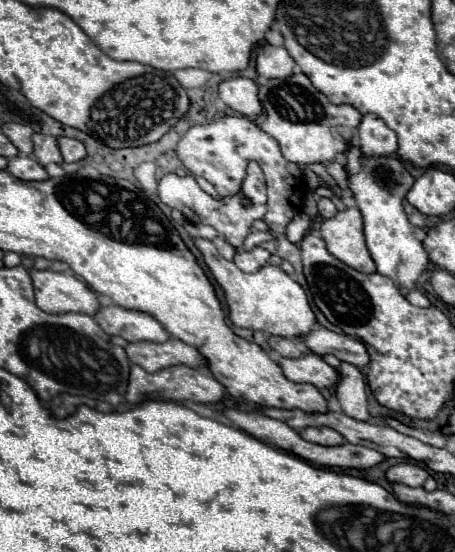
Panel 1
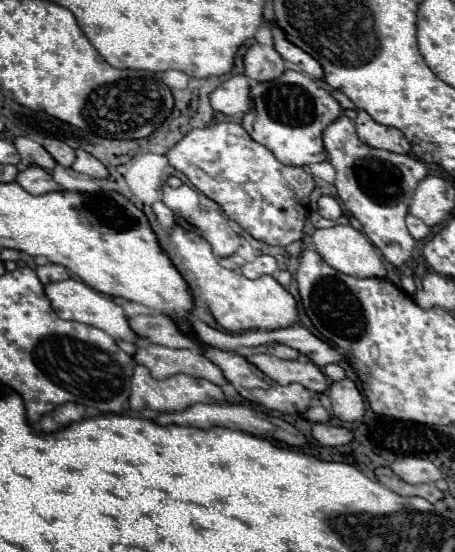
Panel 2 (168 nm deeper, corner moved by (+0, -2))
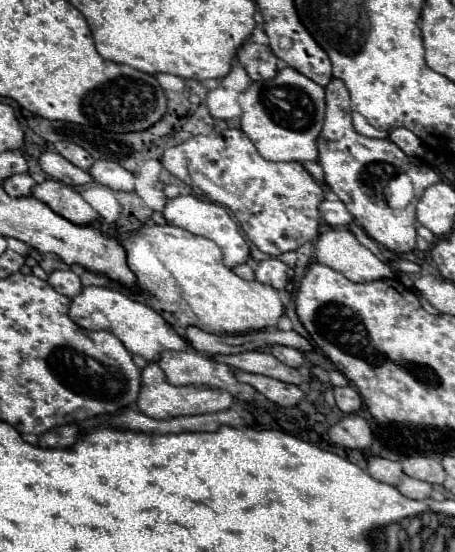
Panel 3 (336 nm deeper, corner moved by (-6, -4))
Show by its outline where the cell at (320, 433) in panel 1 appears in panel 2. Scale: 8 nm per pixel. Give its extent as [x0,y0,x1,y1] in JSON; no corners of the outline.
[312,424,352,446]

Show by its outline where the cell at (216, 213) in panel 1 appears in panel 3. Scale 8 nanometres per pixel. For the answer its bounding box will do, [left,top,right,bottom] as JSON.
[164,196,250,268]

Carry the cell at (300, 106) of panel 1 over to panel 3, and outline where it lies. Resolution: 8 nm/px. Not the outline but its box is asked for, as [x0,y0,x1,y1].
[238,66,326,160]

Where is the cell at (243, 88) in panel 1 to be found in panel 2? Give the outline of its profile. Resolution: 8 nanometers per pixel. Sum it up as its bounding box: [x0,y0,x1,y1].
[210,74,250,116]

